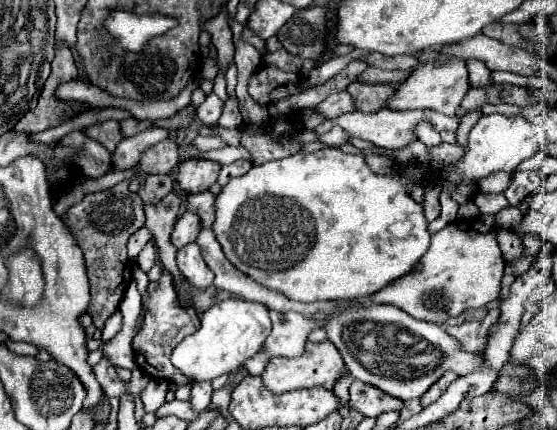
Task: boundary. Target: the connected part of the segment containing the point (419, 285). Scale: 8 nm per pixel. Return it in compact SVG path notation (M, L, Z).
M451 223L431 235L431 247L421 259L417 273L403 277L373 297L359 299L359 303L391 303L417 319L443 325L449 317L457 317L465 309L485 307L489 301L497 299L501 293L503 269L505 259L497 245L497 233L491 227L485 223Z

